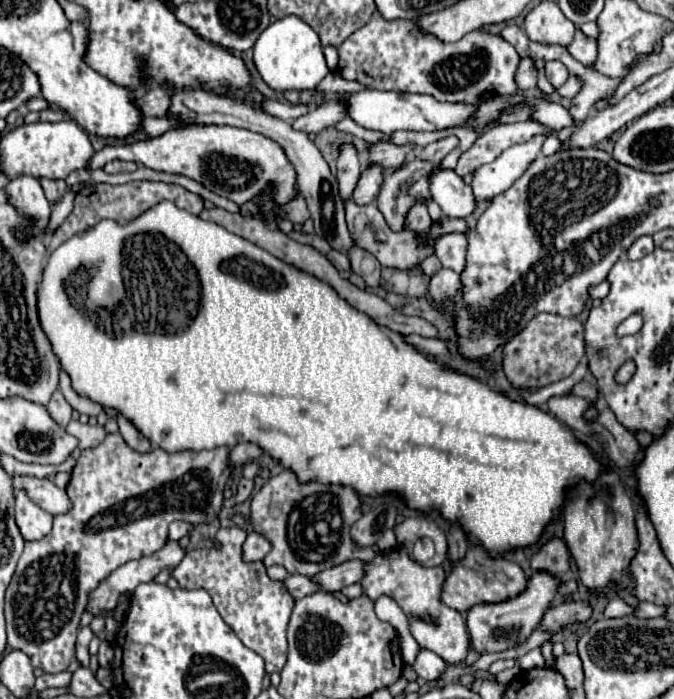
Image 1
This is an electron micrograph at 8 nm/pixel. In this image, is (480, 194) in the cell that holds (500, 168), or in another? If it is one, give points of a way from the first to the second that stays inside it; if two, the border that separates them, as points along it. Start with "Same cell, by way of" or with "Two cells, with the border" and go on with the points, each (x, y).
Same cell, by way of (494, 178)

